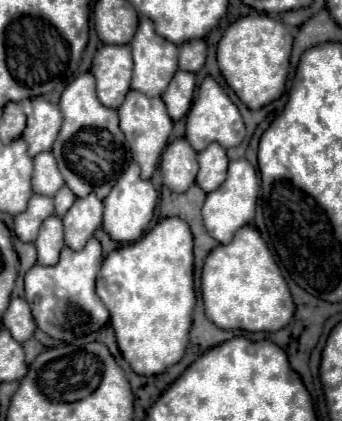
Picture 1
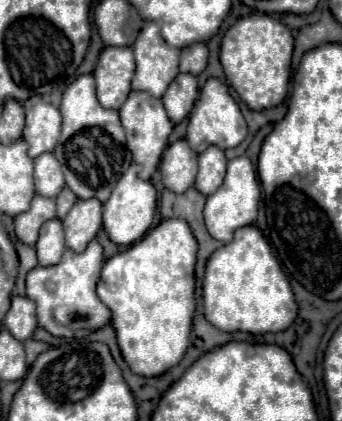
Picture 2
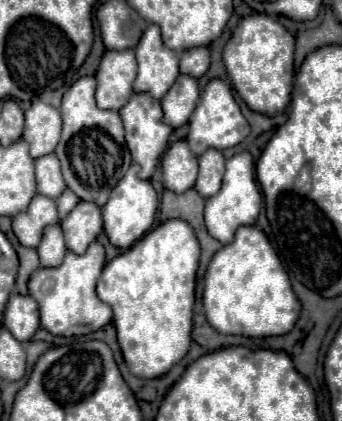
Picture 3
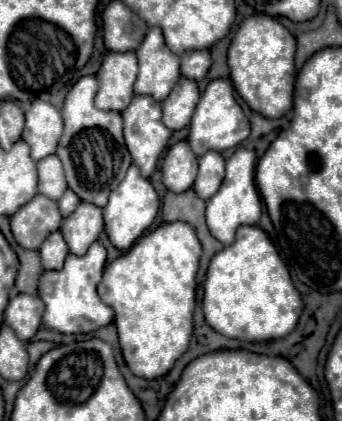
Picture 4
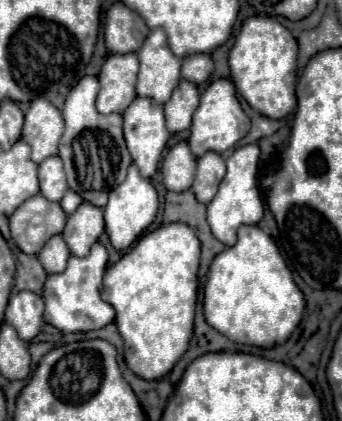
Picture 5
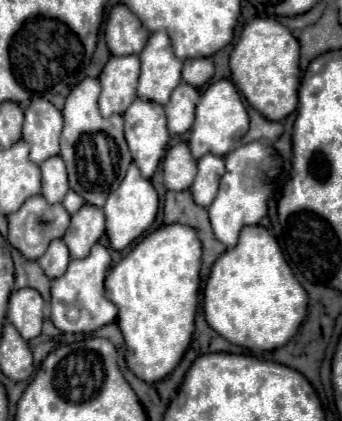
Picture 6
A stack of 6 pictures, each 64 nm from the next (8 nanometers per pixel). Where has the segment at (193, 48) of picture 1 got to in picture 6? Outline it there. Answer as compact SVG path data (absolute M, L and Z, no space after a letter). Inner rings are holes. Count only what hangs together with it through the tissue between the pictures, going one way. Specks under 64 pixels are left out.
M188 58L184 60L182 68L182 80L192 86L204 86L214 74L214 62L212 58Z

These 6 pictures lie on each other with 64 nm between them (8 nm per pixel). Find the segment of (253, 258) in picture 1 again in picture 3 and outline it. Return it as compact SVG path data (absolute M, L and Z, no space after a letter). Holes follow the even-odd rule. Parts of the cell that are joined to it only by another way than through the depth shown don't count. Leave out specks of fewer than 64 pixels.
M240 226L234 242L222 246L210 260L204 276L204 310L212 328L222 334L244 336L280 336L292 330L300 314L300 302L292 292L266 234L256 226Z

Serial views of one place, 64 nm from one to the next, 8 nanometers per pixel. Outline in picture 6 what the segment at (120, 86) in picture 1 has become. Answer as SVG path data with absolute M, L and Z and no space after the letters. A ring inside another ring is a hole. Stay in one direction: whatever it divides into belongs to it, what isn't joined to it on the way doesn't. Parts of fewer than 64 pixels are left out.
M110 56L102 68L98 80L102 84L102 94L98 100L102 116L122 114L128 104L136 98L136 82L140 74L140 58L130 56Z

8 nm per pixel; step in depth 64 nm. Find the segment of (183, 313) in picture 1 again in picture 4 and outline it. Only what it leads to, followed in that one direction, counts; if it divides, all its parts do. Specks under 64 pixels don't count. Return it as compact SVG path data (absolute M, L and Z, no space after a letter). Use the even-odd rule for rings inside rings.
M186 222L160 224L156 230L142 236L126 254L104 268L98 296L114 310L114 324L118 328L124 360L134 376L154 380L170 372L174 362L188 350L192 336L192 312L196 302L196 274L200 260L200 242L196 232Z

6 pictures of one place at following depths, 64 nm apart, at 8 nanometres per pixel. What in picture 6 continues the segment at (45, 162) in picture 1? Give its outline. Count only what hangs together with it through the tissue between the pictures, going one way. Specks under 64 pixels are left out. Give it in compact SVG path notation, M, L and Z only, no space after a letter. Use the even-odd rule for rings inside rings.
M52 156L44 164L40 164L40 172L42 172L42 196L50 204L62 202L64 194L70 190L64 160L60 156Z

